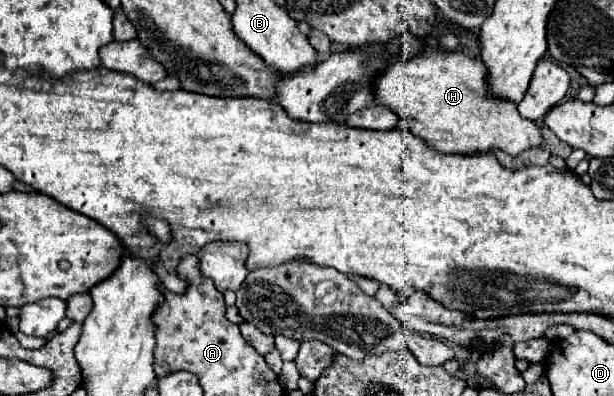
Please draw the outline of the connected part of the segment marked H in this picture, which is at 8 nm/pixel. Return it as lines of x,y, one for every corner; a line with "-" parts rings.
427,50
427,52
419,52
409,60
393,60
393,64
387,64
387,70
383,70
379,78
373,80
373,96
375,96
375,104
397,112
397,116
403,122
407,122
409,130
415,136
427,140
427,144
431,144
439,152
475,154
475,152
489,152
491,148
501,148
515,156
527,148
535,148
543,144
539,126
531,120
525,120
517,112
517,106
513,102
497,100
489,96
487,70
483,68
483,62
467,58
461,52

